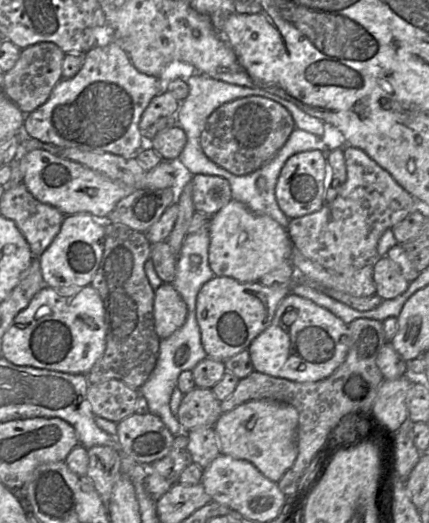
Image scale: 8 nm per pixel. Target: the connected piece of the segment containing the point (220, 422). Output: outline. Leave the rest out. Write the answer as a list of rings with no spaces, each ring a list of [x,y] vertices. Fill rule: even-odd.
[[[270,399],[248,401],[222,413],[214,425],[221,454],[251,462],[265,477],[278,483],[298,455],[298,416],[294,406]]]

